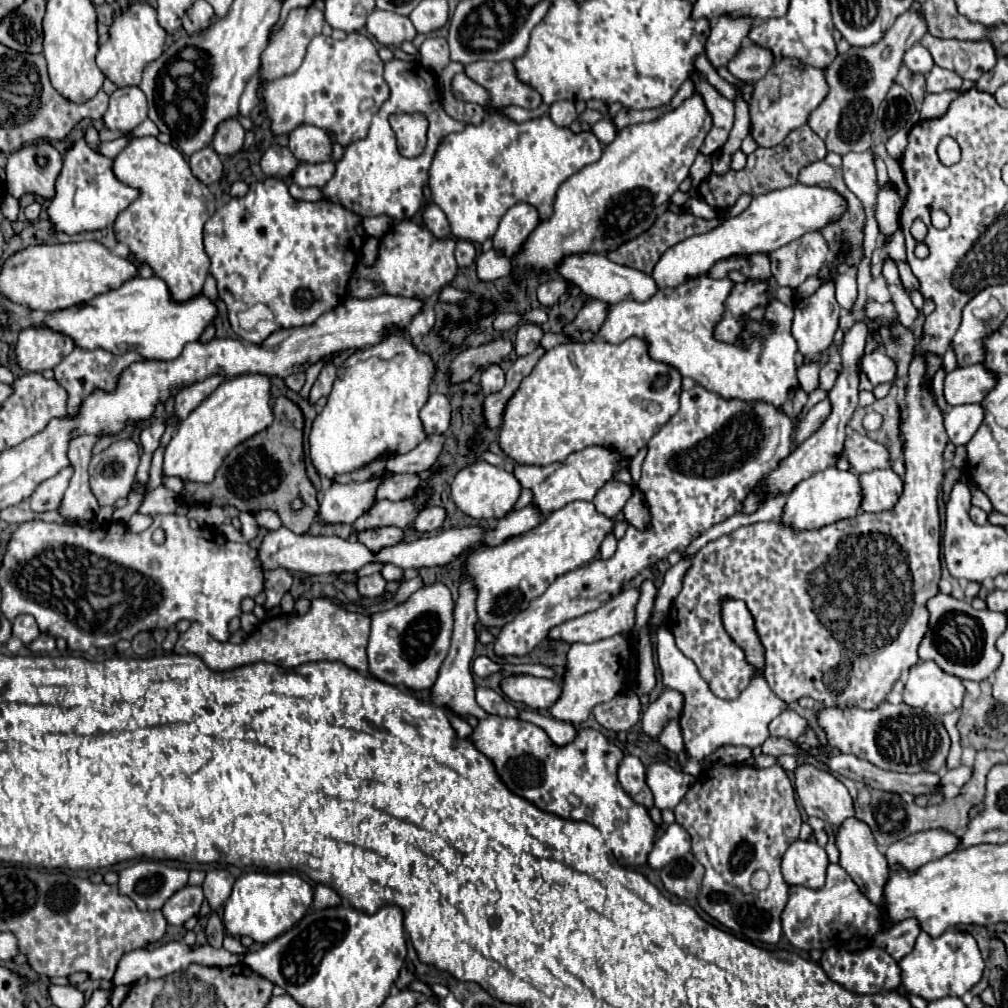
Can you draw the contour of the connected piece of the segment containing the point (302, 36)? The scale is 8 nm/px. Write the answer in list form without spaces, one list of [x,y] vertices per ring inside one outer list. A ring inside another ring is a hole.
[[[309,6],[309,8],[295,8],[295,10],[291,10],[289,16],[287,16],[285,26],[273,36],[271,44],[261,54],[261,70],[259,70],[261,72],[261,80],[269,82],[269,80],[281,78],[285,74],[293,74],[301,66],[301,62],[303,62],[303,58],[307,54],[309,42],[315,36],[321,34],[321,26],[323,26],[323,14],[317,8]]]

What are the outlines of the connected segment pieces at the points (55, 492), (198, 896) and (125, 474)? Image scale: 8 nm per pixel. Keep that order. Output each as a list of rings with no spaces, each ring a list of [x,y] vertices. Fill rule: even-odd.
[[[67,466],[65,470],[57,472],[53,478],[41,482],[41,486],[31,494],[29,502],[31,502],[31,508],[35,512],[45,512],[45,510],[55,510],[69,486],[69,480],[71,480],[71,474],[73,474],[73,466]]]
[[[185,886],[177,890],[177,894],[173,894],[173,898],[169,898],[169,902],[165,902],[161,910],[169,924],[181,926],[185,920],[197,914],[201,902],[203,902],[201,886]]]
[[[131,438],[119,440],[91,458],[89,482],[101,506],[113,506],[119,498],[129,496],[139,460],[139,446]]]

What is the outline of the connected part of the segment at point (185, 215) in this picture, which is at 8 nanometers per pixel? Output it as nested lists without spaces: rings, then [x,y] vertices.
[[[153,136],[133,138],[115,158],[115,174],[121,182],[139,188],[141,196],[115,220],[115,236],[127,244],[139,262],[149,264],[171,290],[173,300],[183,302],[203,290],[209,256],[203,248],[203,226],[215,212],[215,196],[199,182],[171,144],[161,144]]]

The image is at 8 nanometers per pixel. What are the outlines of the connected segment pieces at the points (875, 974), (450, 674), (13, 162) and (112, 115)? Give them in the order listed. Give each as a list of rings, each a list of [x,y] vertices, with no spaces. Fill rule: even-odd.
[[[875,946],[861,950],[861,952],[829,948],[823,952],[823,958],[819,964],[831,980],[843,984],[847,990],[857,992],[857,994],[877,994],[877,992],[885,992],[885,990],[895,990],[901,982],[899,964],[893,962],[893,958],[889,958],[889,954],[885,954],[885,950],[875,948]]]
[[[463,578],[459,582],[459,596],[457,596],[457,606],[455,606],[455,628],[453,628],[451,650],[449,650],[441,670],[439,670],[439,678],[437,678],[437,682],[431,690],[431,698],[433,698],[435,704],[439,704],[443,708],[449,708],[455,714],[471,714],[471,716],[483,720],[489,714],[475,700],[475,684],[473,684],[473,674],[471,674],[473,650],[475,650],[475,642],[477,642],[475,602],[477,602],[477,588],[473,586],[473,578]]]
[[[49,142],[27,144],[9,156],[9,164],[5,168],[7,192],[15,198],[33,194],[43,200],[51,200],[61,166],[63,156]]]
[[[119,88],[111,94],[109,110],[103,116],[103,124],[107,130],[131,132],[147,118],[147,100],[139,88]]]

